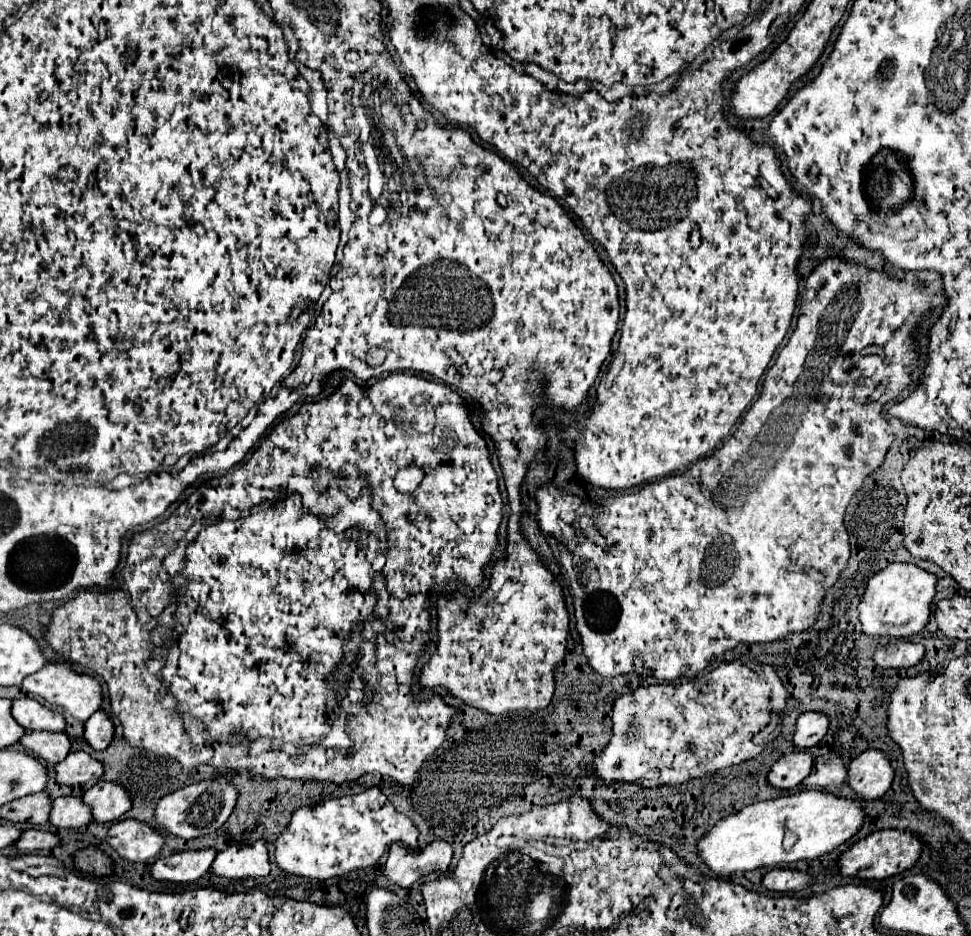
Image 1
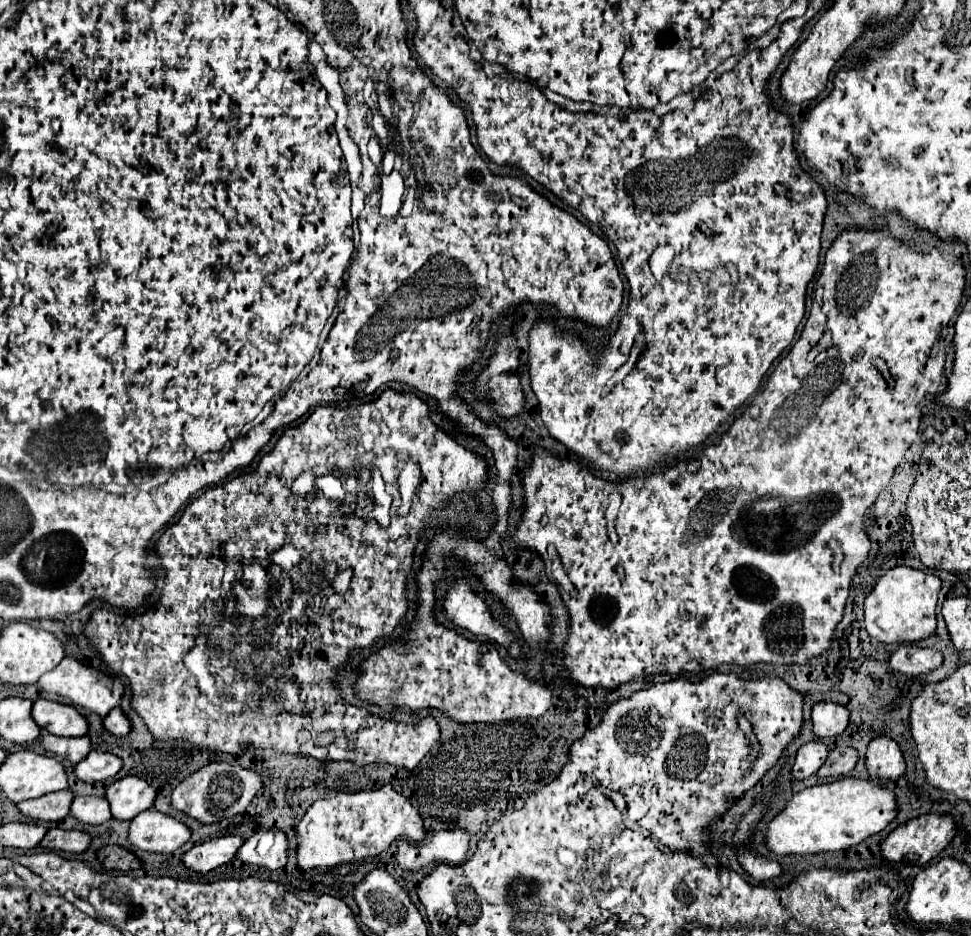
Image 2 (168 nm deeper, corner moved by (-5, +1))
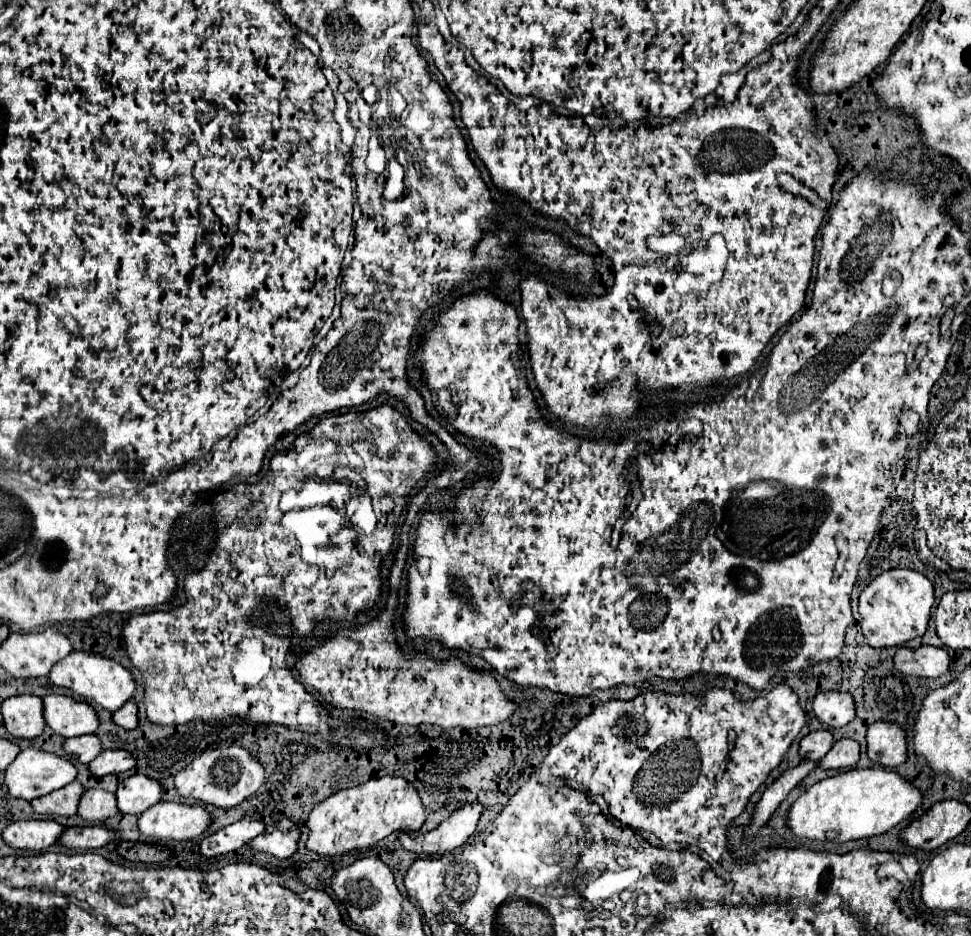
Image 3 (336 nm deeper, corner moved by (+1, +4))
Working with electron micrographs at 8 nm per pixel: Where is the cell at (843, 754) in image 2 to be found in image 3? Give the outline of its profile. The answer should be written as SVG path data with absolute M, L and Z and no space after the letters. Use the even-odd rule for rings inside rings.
M838 740L832 750L818 762L824 770L846 770L854 768L860 756L860 744L856 740Z

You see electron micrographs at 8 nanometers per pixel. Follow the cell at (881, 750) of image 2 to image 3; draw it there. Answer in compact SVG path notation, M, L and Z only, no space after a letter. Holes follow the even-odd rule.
M876 722L866 734L868 756L874 764L882 768L898 768L906 762L906 738L904 730L890 722Z

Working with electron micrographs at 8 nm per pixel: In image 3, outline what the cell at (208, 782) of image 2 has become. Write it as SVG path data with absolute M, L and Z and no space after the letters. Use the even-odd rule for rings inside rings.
M238 746L206 750L174 778L176 790L182 798L192 798L196 802L202 802L204 806L216 806L222 810L244 802L250 794L254 794L262 786L262 782L264 782L264 768L256 758L248 754L248 750Z

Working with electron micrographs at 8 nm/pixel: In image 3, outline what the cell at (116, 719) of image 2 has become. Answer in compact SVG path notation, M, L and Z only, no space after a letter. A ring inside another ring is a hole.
M128 700L120 710L116 710L112 714L112 722L118 724L118 726L122 726L124 730L132 730L132 728L138 726L138 716L136 714L138 714L136 704L132 700Z

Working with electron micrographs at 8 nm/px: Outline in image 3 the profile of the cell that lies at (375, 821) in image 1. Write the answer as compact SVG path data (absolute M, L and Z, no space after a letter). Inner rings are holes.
M398 776L372 778L362 786L338 790L316 804L306 820L310 830L306 848L320 856L338 856L358 848L370 848L396 830L418 832L424 824L424 808L416 790Z

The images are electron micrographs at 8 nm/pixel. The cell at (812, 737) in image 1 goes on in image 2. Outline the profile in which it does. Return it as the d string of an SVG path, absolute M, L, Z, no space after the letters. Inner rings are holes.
M820 701L812 709L812 723L818 739L838 737L850 723L850 711L840 703Z

